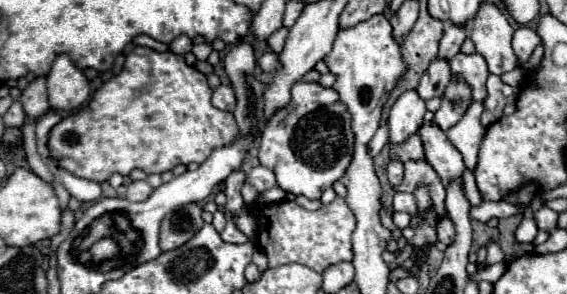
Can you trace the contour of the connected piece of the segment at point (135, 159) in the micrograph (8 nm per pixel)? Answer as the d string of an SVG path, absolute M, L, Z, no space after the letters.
M137 46L127 58L123 70L95 90L91 104L81 108L77 114L63 118L49 134L51 156L71 174L89 178L95 182L109 180L111 174L119 172L129 176L131 170L139 168L145 174L171 172L179 164L201 164L215 148L227 146L237 136L237 122L231 112L217 110L211 104L213 90L207 84L207 76L197 68L187 66L183 56L173 52L155 52Z

